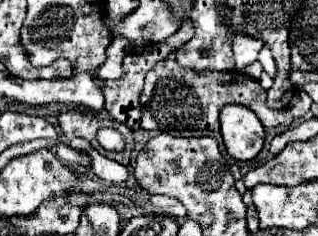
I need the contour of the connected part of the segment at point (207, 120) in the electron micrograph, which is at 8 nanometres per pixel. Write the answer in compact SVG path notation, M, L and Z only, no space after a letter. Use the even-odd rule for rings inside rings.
M175 52L169 58L155 64L145 76L145 88L141 92L141 128L143 130L211 130L219 132L219 110L225 104L241 104L251 108L265 128L287 128L293 122L291 112L271 110L265 104L267 94L257 80L243 72L197 72L183 68L175 60Z

